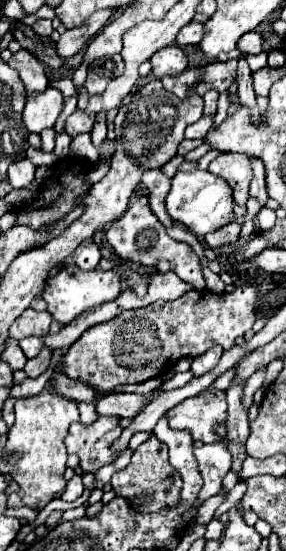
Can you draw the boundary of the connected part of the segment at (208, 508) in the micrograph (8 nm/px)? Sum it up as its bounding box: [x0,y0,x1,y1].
[198,493,224,523]

